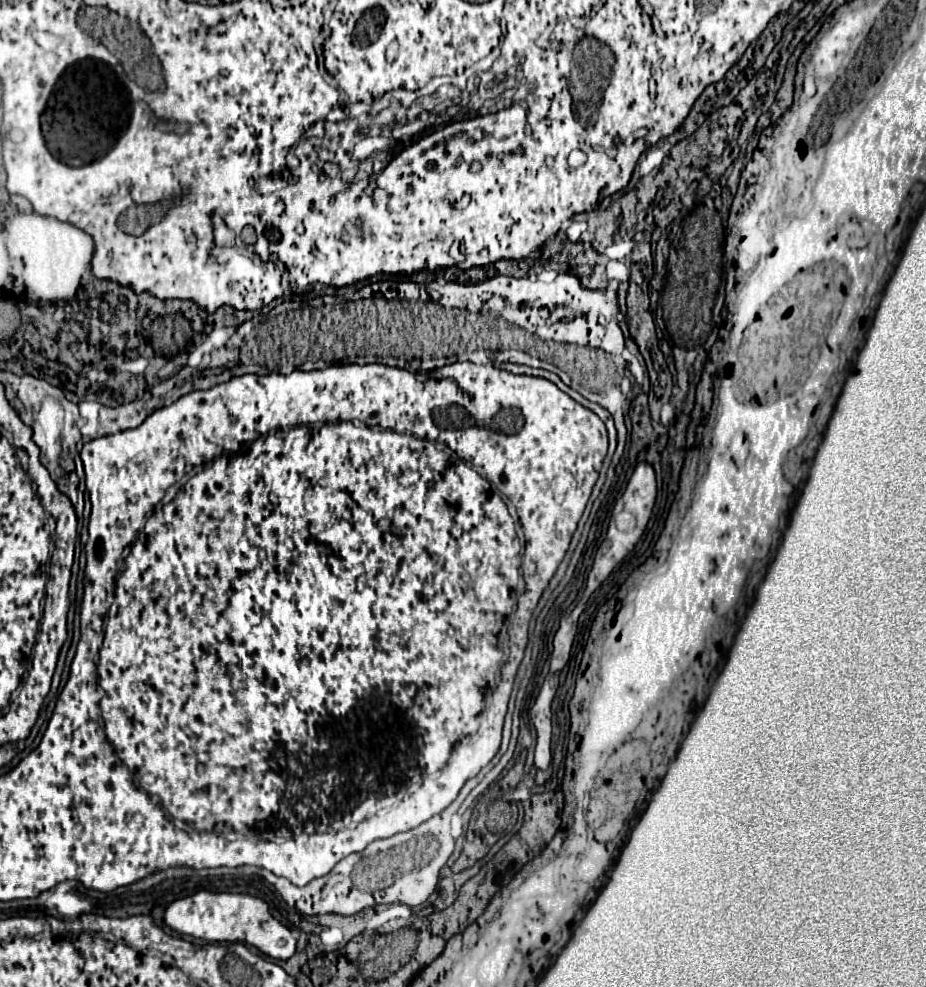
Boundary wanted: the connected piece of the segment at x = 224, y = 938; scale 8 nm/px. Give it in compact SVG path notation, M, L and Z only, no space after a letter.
M196 891L194 895L174 899L164 907L164 923L178 933L192 935L196 939L218 941L218 943L246 943L256 947L260 953L274 959L290 959L296 951L296 937L288 927L272 917L266 901L248 893L212 893Z

